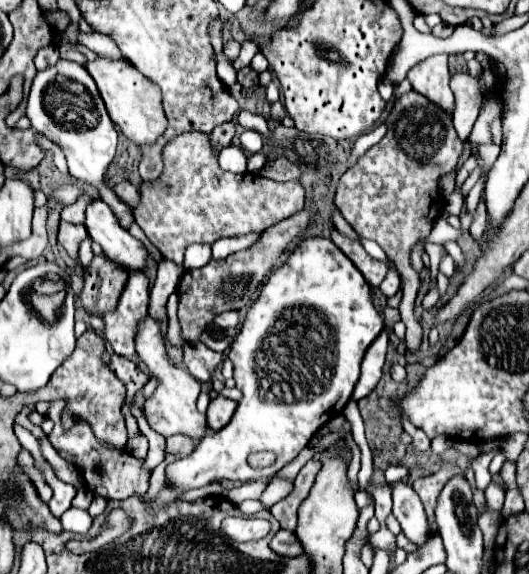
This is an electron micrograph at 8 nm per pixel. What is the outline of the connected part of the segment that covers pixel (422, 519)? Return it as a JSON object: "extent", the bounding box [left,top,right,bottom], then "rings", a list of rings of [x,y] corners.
{"extent":[392,481,430,547],"rings":[[[400,481],[394,483],[392,489],[392,513],[398,519],[402,533],[416,545],[422,547],[428,543],[430,539],[430,525],[428,525],[428,517],[424,513],[422,501],[418,499],[418,493],[412,489],[412,485],[404,485]]]}

